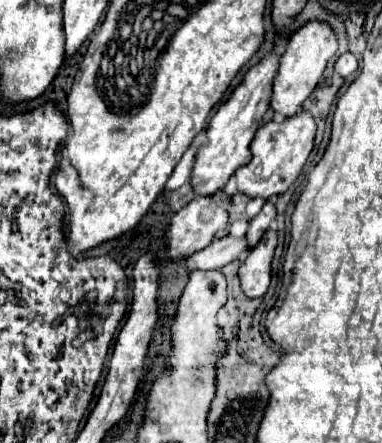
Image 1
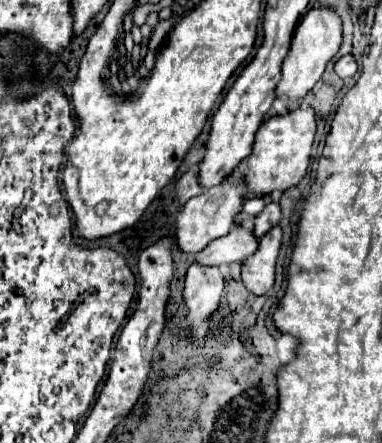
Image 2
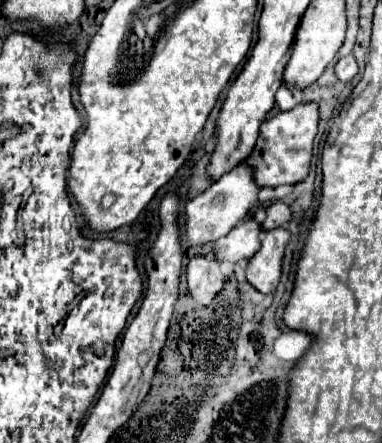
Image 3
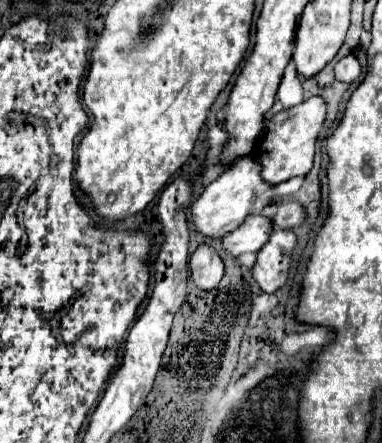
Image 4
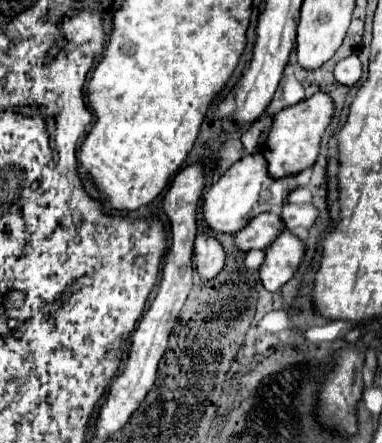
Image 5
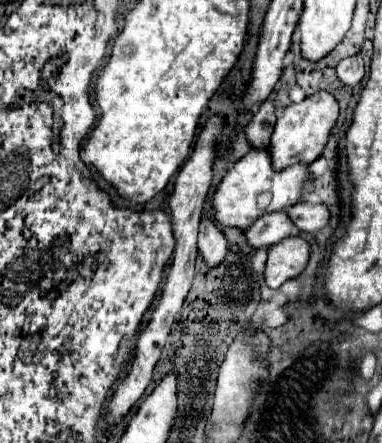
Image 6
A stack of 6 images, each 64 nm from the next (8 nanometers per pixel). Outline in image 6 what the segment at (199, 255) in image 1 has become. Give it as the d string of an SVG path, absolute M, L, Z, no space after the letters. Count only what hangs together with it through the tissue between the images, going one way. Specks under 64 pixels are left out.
M286 210L264 214L246 230L248 244L254 248L272 246L272 244L284 240L284 236L292 236L292 234L296 234L296 224L292 224L292 220L288 220Z

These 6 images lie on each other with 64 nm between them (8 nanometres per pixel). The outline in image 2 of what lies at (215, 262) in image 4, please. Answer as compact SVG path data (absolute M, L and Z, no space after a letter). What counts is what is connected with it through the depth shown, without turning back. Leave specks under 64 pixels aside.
M190 264L186 274L184 300L188 306L190 334L204 340L208 332L208 316L218 308L218 300L224 292L224 278L216 266Z

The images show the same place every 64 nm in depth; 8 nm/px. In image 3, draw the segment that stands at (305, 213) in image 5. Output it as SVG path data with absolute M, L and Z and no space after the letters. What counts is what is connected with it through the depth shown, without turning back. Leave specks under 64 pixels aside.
M276 202L272 206L266 208L268 216L262 222L264 230L272 230L272 228L288 228L290 220L292 220L292 208L284 202Z

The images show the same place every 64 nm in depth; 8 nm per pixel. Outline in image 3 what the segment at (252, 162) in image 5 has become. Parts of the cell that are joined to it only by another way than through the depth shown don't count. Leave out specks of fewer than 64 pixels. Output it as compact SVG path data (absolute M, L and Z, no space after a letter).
M240 162L218 182L210 184L202 194L194 196L186 204L186 216L184 216L186 240L190 244L206 244L226 236L238 222L242 222L248 214L252 214L260 206L258 192L260 192L260 186L256 186L256 180L252 180L252 168Z

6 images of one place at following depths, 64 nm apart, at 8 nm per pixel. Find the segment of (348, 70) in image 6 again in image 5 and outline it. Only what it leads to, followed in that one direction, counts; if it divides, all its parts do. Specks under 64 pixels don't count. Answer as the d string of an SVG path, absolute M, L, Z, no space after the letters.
M356 54L340 60L334 68L334 74L336 74L336 80L340 84L346 84L346 86L354 86L358 80L360 80L360 74L362 74L362 64L360 64L360 58Z

